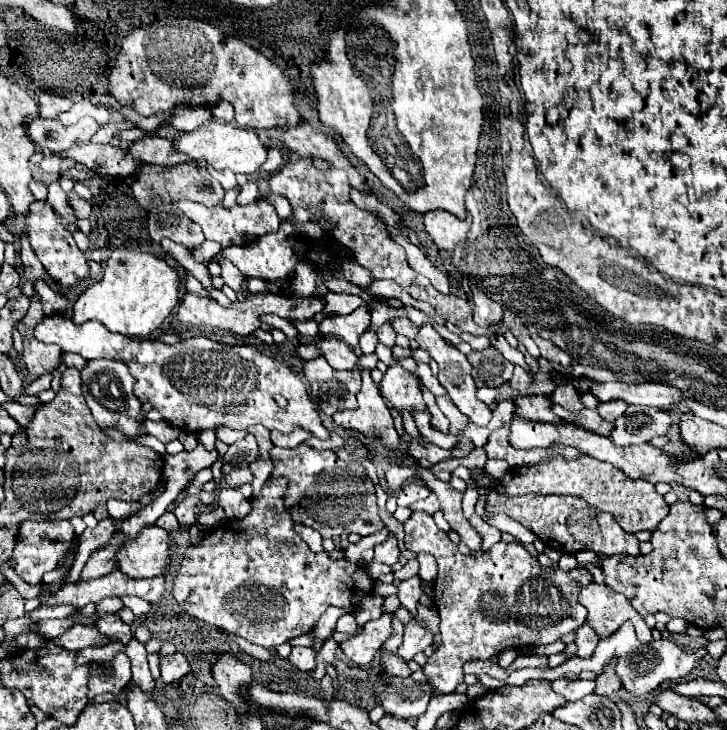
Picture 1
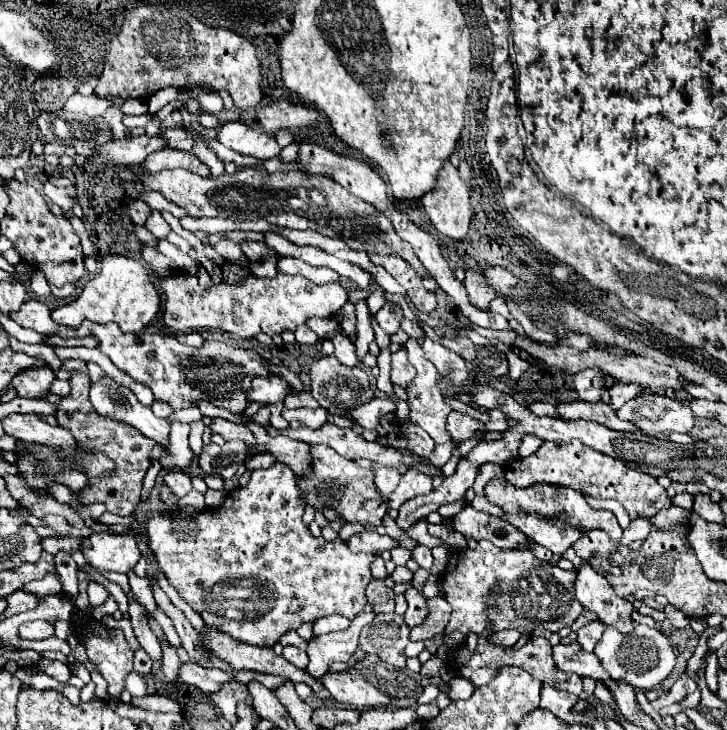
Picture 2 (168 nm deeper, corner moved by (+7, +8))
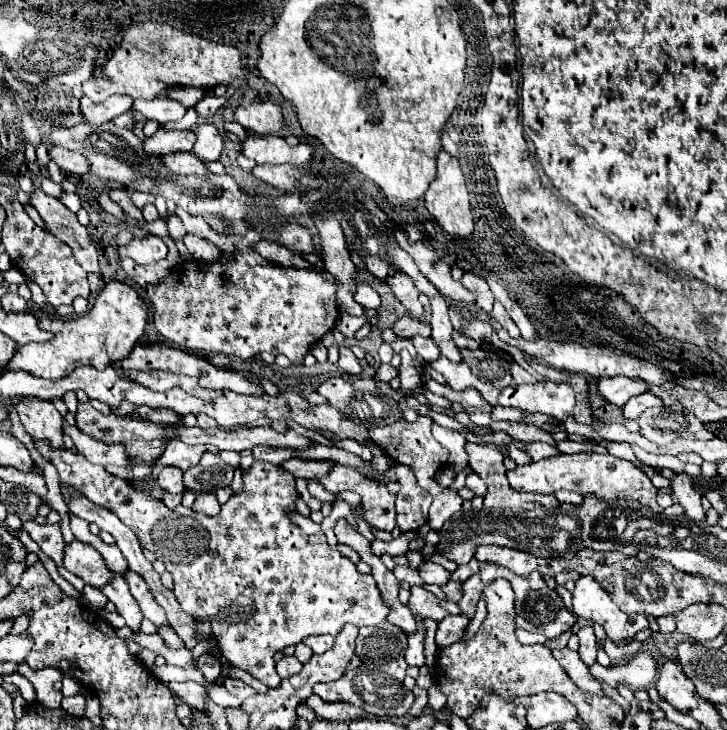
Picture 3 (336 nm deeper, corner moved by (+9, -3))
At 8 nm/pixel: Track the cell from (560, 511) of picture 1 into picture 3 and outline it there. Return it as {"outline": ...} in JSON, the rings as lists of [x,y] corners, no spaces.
{"outline":[[[466,443],[464,445],[468,453],[468,465],[476,475],[484,479],[488,485],[484,507],[486,509],[514,509],[514,511],[530,511],[530,509],[556,509],[560,501],[554,495],[540,495],[540,493],[516,493],[506,479],[506,467],[504,467],[504,455],[494,445],[478,445],[478,443]]]}

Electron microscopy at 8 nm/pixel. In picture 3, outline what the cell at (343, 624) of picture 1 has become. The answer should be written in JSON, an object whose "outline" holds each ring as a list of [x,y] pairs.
{"outline":[[[320,635],[320,637],[308,637],[304,639],[304,643],[314,651],[314,653],[324,653],[334,645],[334,637],[332,635]]]}

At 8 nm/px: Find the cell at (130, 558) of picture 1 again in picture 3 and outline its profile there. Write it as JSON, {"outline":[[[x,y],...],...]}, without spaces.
{"outline":[[[76,539],[64,549],[64,567],[98,589],[104,587],[104,583],[110,583],[114,575],[114,571],[92,545]]]}

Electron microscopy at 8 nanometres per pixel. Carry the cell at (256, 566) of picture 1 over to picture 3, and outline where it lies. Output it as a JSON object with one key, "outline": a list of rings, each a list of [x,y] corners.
{"outline":[[[34,439],[34,447],[36,447],[36,451],[38,451],[46,461],[50,461],[50,463],[58,469],[60,481],[76,487],[78,491],[82,491],[82,493],[84,493],[90,501],[94,501],[96,505],[102,505],[102,507],[114,511],[114,513],[120,517],[120,521],[126,523],[126,525],[136,533],[140,545],[142,545],[144,549],[152,551],[152,553],[156,555],[156,559],[160,559],[160,561],[166,565],[166,571],[172,573],[172,577],[174,577],[174,595],[176,595],[176,599],[180,601],[182,611],[188,613],[188,615],[192,615],[192,617],[198,619],[198,621],[208,621],[208,623],[212,625],[212,633],[214,633],[214,637],[218,639],[218,643],[220,643],[226,659],[228,659],[234,667],[240,667],[240,669],[248,671],[252,677],[260,679],[260,681],[266,683],[268,687],[278,687],[278,685],[280,685],[280,677],[278,677],[278,673],[276,673],[276,663],[274,663],[274,659],[272,659],[274,653],[284,651],[288,645],[296,645],[296,643],[304,641],[308,635],[338,635],[346,623],[352,623],[352,625],[356,625],[356,627],[378,625],[378,623],[382,623],[382,621],[386,619],[386,615],[388,615],[388,607],[382,603],[380,591],[378,591],[376,581],[374,581],[372,575],[362,575],[362,573],[358,573],[356,565],[354,565],[350,559],[346,559],[344,555],[340,555],[336,549],[330,549],[328,543],[326,543],[326,539],[324,539],[324,533],[306,535],[306,533],[290,519],[290,513],[296,511],[296,499],[300,497],[298,491],[296,491],[296,479],[294,479],[294,475],[282,471],[280,467],[276,467],[276,465],[272,465],[272,463],[254,461],[252,469],[248,469],[248,471],[242,473],[242,477],[244,477],[244,489],[242,489],[242,493],[240,493],[240,495],[232,495],[232,497],[222,505],[222,511],[220,511],[216,517],[208,517],[208,515],[204,515],[204,513],[196,513],[196,511],[186,509],[186,507],[182,507],[182,505],[178,505],[176,509],[168,509],[162,501],[156,501],[156,499],[152,499],[152,497],[148,497],[144,491],[132,487],[126,479],[120,479],[120,477],[108,473],[102,465],[90,463],[90,461],[88,461],[82,453],[78,453],[78,451],[70,451],[70,449],[66,449],[66,447],[60,447],[60,451],[52,451],[50,447],[44,447],[44,443],[36,443],[36,439]]]}

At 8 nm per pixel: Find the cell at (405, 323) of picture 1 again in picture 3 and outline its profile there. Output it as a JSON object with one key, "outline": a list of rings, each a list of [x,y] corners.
{"outline":[[[416,335],[416,337],[412,337],[412,343],[414,343],[418,355],[420,355],[424,361],[430,363],[430,361],[434,361],[434,359],[440,357],[440,349],[436,347],[436,343],[434,343],[430,337],[420,337],[420,335]]]}

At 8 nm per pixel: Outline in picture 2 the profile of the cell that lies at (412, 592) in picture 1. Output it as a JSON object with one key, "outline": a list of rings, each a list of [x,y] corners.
{"outline":[[[410,588],[406,590],[406,602],[408,602],[408,610],[406,610],[406,622],[410,628],[418,626],[424,622],[424,618],[428,616],[428,608],[426,608],[426,600],[424,596],[416,590],[416,588]]]}

